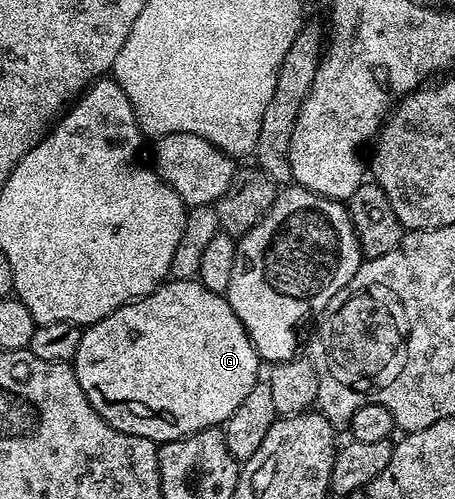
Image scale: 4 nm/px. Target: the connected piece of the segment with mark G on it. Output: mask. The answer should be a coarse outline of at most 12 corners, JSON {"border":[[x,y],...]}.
{"border":[[169,279],[80,335],[94,411],[223,426],[262,362],[227,296]]}

